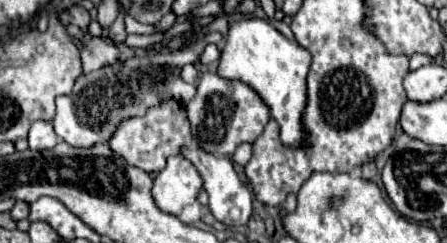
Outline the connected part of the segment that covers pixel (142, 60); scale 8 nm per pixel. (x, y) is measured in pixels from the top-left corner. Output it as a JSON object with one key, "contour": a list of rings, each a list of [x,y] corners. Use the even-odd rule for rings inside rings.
{"contour":[[[211,33],[205,39],[187,47],[185,51],[173,51],[169,55],[153,53],[151,57],[131,57],[123,63],[101,67],[89,75],[83,73],[75,81],[71,95],[57,97],[57,113],[53,117],[55,133],[73,147],[93,147],[97,143],[109,143],[121,121],[131,119],[133,115],[145,115],[145,111],[159,105],[161,99],[177,99],[179,103],[187,103],[189,99],[193,99],[193,85],[179,79],[181,67],[187,63],[195,63],[203,53],[205,45],[221,41],[221,35]],[[127,93],[133,99],[131,109],[127,109]]]}

